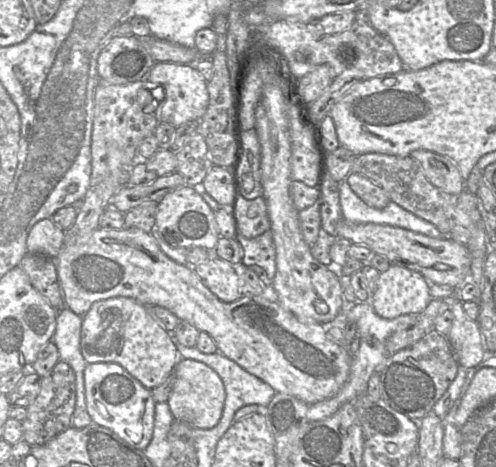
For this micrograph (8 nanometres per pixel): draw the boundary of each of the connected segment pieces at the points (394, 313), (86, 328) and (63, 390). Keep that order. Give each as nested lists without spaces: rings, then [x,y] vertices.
[[[395,263],[380,272],[372,296],[375,312],[386,319],[421,313],[432,299],[429,281],[421,273]]]
[[[125,296],[99,300],[91,305],[88,312],[83,315],[80,346],[87,363],[118,363],[149,390],[161,385],[174,371],[180,359],[172,333],[165,330],[151,314],[150,306]]]
[[[59,360],[47,376],[40,378],[40,391],[22,421],[23,439],[31,446],[41,446],[70,428],[76,405],[76,376],[68,363]]]

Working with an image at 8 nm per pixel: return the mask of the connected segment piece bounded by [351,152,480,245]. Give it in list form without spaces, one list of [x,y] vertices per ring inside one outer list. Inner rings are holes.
[[[375,152],[363,153],[355,158],[351,172],[359,173],[372,180],[386,192],[392,202],[435,225],[443,236],[441,238],[466,245],[474,232],[475,226],[480,222],[480,212],[474,194],[467,189],[459,194],[449,194],[437,188],[426,178],[418,162],[411,156],[399,157]]]

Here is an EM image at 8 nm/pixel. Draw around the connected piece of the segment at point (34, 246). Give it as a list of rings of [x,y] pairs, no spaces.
[[[52,218],[40,220],[28,234],[28,253],[43,254],[55,259],[64,245],[64,234],[65,230]]]

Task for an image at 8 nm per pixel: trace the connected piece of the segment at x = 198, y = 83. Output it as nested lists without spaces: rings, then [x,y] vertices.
[[[155,62],[143,80],[164,88],[164,101],[159,102],[157,111],[159,123],[167,122],[176,128],[190,121],[200,121],[205,114],[209,102],[207,81],[194,64]]]

